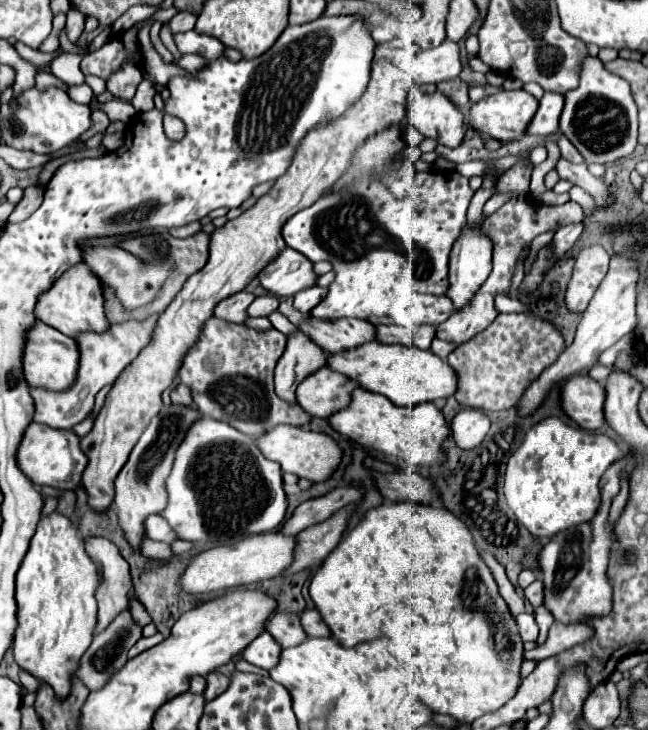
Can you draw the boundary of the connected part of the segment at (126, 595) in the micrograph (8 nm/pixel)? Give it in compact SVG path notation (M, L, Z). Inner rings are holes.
M89 537L85 539L85 549L99 567L101 577L101 585L97 591L99 617L95 627L95 635L99 635L117 615L129 609L133 581L129 573L129 563L121 557L119 549L109 539Z

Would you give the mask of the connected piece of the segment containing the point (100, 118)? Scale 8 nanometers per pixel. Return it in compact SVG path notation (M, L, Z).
M93 111L91 113L91 129L89 131L85 131L85 135L81 135L81 139L91 139L93 135L97 135L97 133L103 133L105 129L109 127L109 117L103 113L103 111Z

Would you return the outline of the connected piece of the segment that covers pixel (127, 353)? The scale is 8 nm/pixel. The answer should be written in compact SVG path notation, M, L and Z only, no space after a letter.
M157 313L149 315L143 321L135 319L135 321L117 323L105 333L81 333L77 337L81 363L75 385L63 393L31 389L31 397L35 399L35 421L49 425L53 429L73 429L73 425L81 423L87 417L87 413L93 409L97 391L103 389L105 385L111 385L117 379L117 375L137 357L137 353L145 347L145 343L149 343L155 323L157 323Z

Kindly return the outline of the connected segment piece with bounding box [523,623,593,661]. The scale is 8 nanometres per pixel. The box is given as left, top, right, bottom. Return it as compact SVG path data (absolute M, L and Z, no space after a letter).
M551 625L549 629L549 637L547 637L547 643L541 645L541 647L535 647L531 651L525 651L523 657L527 661L541 661L545 657L553 657L565 649L571 649L573 645L581 643L581 641L587 641L593 637L593 629L589 629L587 625Z

